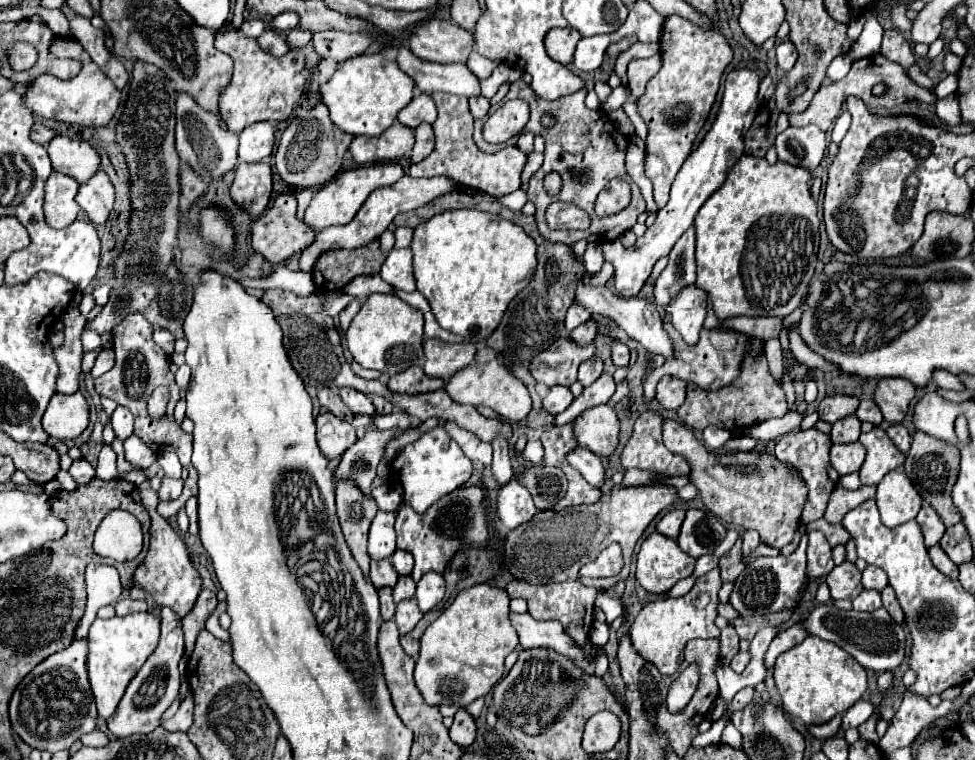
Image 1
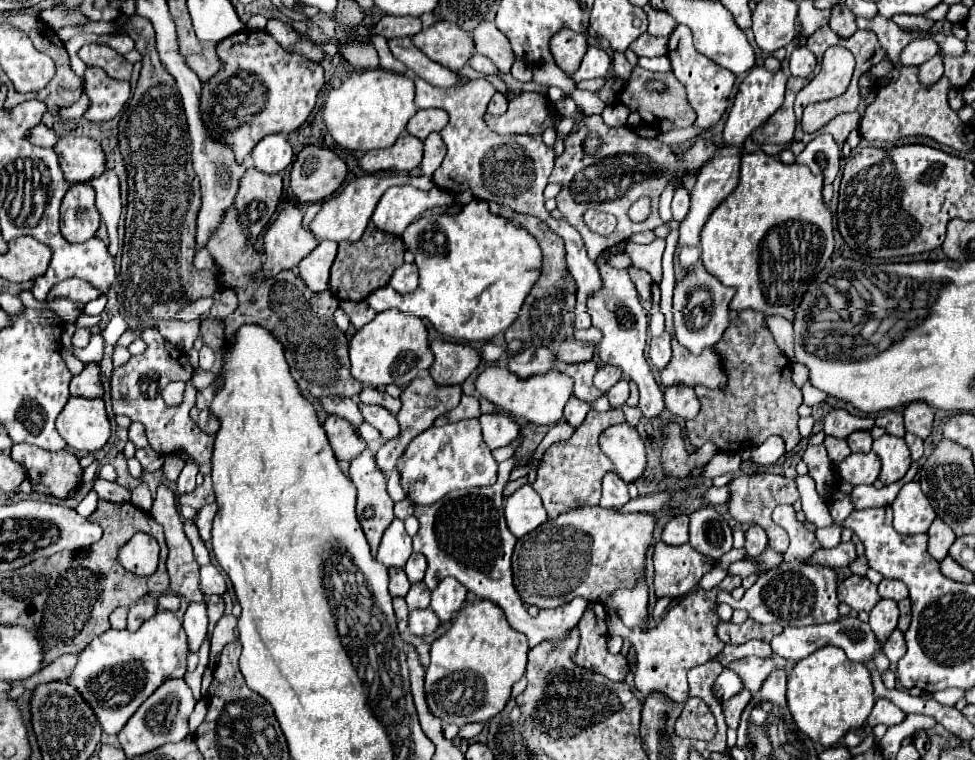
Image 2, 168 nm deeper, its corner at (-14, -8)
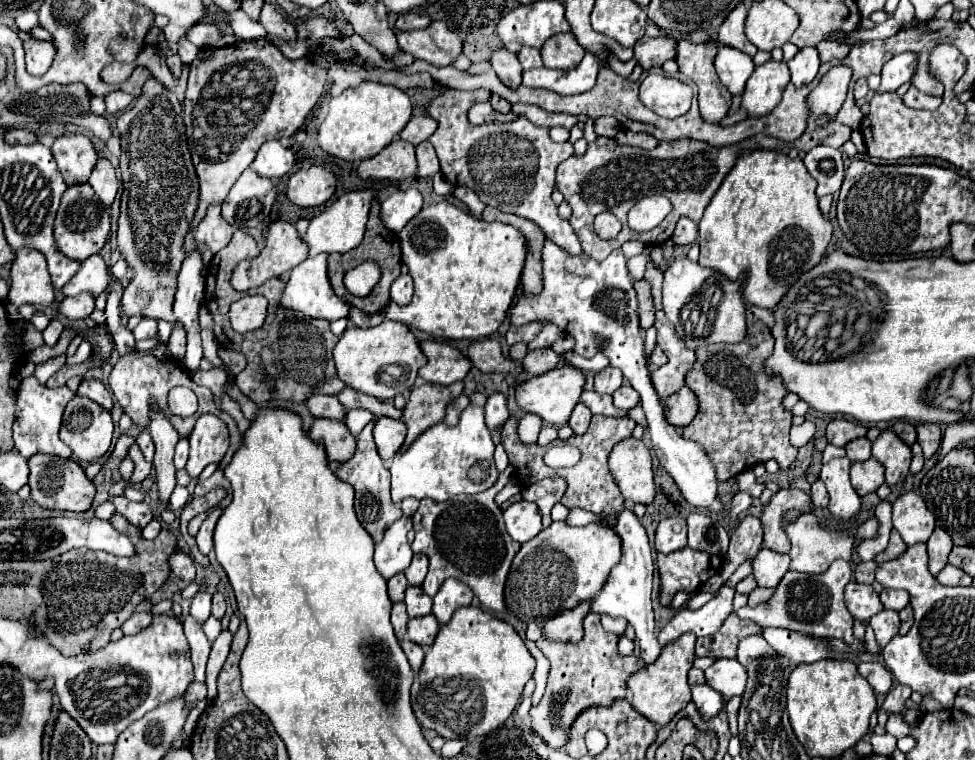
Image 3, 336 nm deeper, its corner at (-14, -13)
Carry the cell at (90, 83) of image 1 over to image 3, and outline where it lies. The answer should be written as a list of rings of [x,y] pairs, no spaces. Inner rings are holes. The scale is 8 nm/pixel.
[[[115,90],[111,94],[105,96],[105,106],[107,106],[107,114],[117,114],[121,110],[125,110],[129,104],[133,102],[133,96],[121,90]]]

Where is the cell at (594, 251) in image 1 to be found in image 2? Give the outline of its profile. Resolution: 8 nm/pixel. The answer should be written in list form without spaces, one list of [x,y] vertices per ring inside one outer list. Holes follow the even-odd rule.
[[[619,243],[615,247],[609,247],[603,257],[599,257],[595,263],[599,267],[599,275],[603,279],[603,287],[587,299],[587,313],[591,315],[593,327],[603,333],[601,341],[595,345],[595,353],[603,363],[621,367],[625,375],[631,377],[631,381],[637,383],[641,391],[639,409],[647,419],[655,419],[665,411],[663,405],[663,391],[659,383],[655,381],[651,367],[645,359],[645,335],[647,335],[647,313],[641,305],[639,293],[625,269],[615,269],[607,263],[607,255],[617,255],[625,251],[625,243]]]

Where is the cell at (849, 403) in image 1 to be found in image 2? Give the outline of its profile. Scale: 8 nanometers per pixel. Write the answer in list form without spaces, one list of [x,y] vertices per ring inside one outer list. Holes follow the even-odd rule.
[[[833,409],[825,417],[825,435],[833,435],[837,439],[847,439],[853,431],[859,429],[871,429],[875,425],[875,419],[871,417],[855,417],[847,413],[845,409]]]

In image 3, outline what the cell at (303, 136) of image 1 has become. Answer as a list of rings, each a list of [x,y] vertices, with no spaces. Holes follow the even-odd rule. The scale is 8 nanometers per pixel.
[[[311,164],[309,168],[301,168],[301,170],[297,170],[295,174],[289,176],[289,180],[287,180],[287,198],[297,206],[313,208],[313,206],[325,204],[335,194],[335,188],[337,188],[337,176],[331,170],[327,170],[325,166]]]

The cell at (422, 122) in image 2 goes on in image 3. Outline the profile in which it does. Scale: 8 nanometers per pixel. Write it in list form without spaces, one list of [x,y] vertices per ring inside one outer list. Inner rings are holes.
[[[413,116],[399,136],[401,136],[403,140],[411,142],[413,146],[419,146],[419,144],[425,142],[435,130],[437,130],[437,122],[435,122],[433,118],[429,118],[429,116]]]

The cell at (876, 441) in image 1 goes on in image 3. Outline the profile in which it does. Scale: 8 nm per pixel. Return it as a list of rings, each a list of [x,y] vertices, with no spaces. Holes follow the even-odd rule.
[[[885,430],[873,442],[873,458],[877,458],[885,468],[885,484],[893,486],[907,478],[911,464],[911,448],[895,436],[895,432]]]

